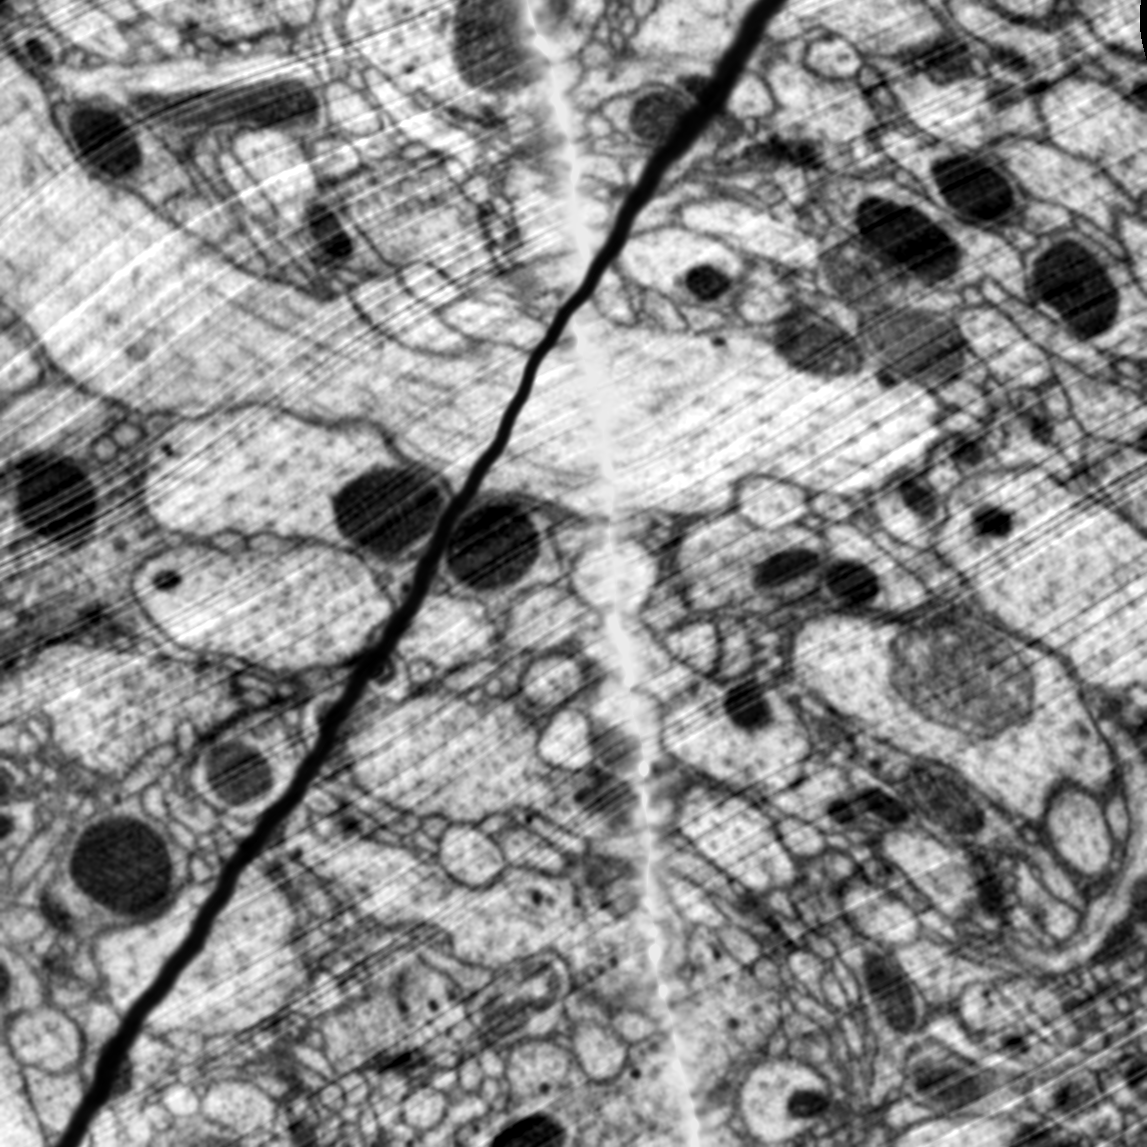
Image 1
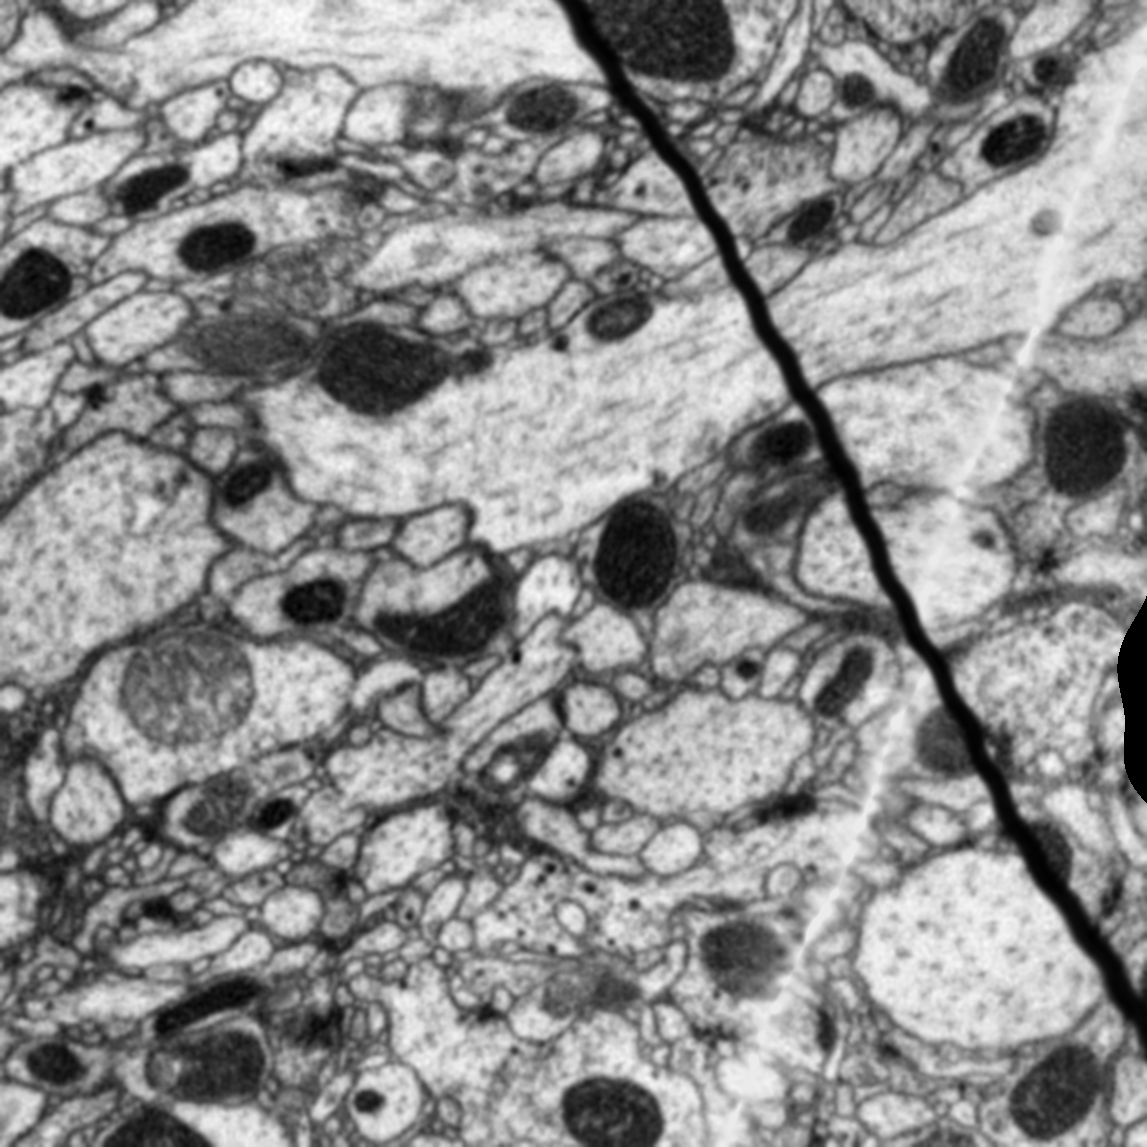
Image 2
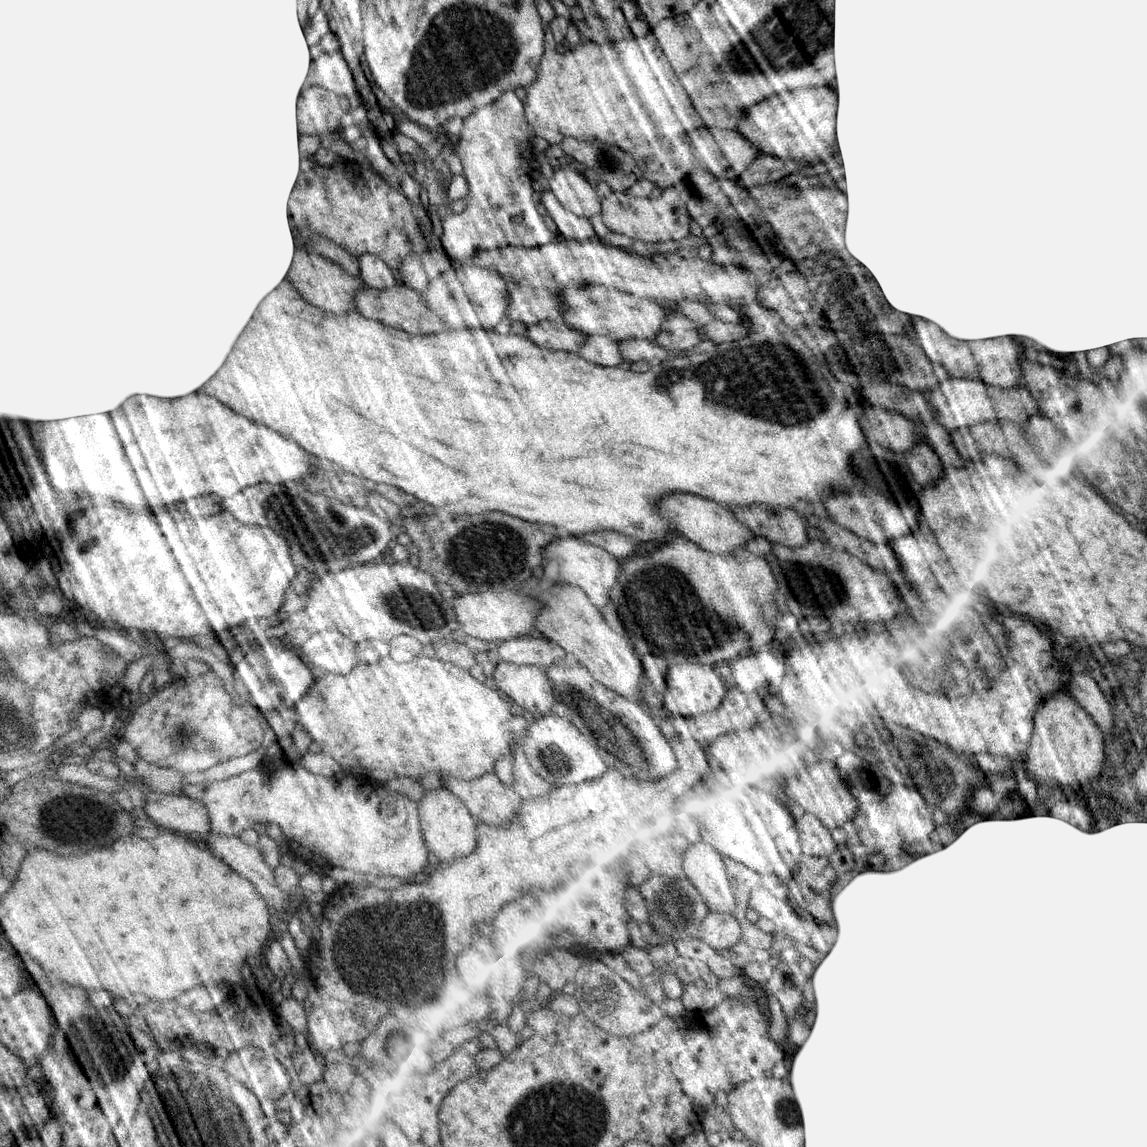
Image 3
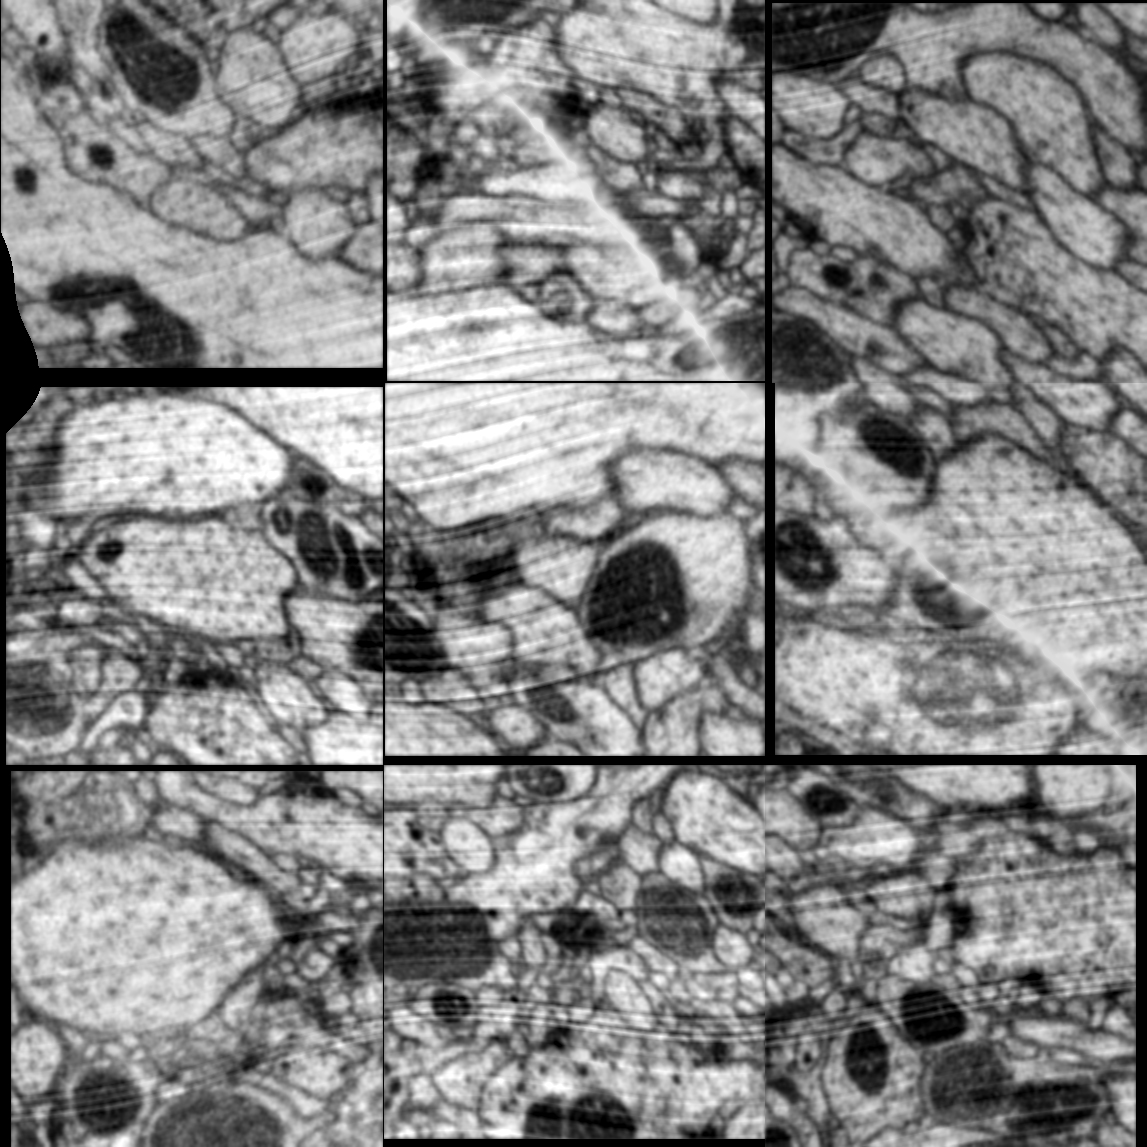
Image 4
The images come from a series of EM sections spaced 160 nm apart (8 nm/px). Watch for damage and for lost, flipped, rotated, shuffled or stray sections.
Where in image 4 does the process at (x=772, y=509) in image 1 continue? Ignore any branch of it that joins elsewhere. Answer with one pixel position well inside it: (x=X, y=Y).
(x=653, y=482)

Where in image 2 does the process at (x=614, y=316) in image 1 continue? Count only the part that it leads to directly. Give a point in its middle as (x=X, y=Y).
(x=571, y=297)

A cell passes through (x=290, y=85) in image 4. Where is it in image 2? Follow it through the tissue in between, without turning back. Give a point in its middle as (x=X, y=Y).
(x=859, y=147)

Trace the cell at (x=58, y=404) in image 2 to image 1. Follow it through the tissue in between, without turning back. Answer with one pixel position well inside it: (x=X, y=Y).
(x=1067, y=436)

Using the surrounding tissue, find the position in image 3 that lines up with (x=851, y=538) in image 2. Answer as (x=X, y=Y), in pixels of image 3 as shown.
(x=267, y=568)

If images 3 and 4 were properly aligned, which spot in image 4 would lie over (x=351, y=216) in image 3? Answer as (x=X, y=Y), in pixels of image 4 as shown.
(x=368, y=151)

